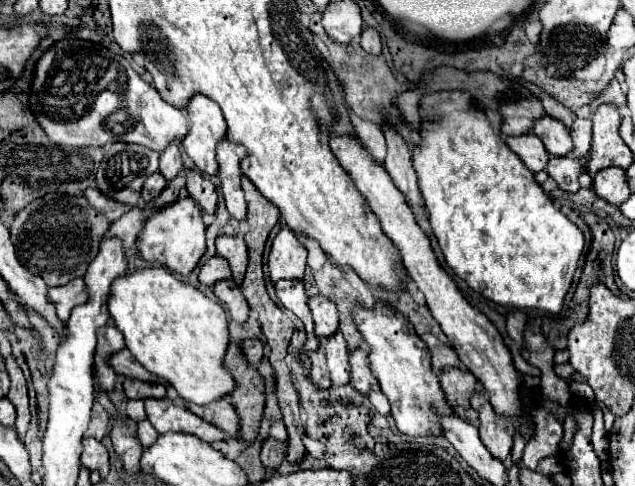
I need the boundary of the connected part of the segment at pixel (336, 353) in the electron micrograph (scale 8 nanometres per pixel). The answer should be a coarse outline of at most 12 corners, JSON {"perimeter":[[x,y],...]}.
{"perimeter":[[342,333],[320,339],[330,381],[348,385],[348,347]]}

